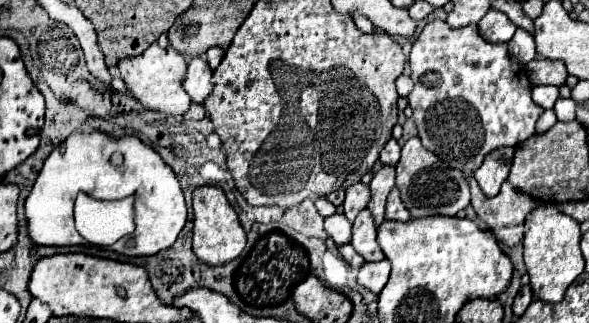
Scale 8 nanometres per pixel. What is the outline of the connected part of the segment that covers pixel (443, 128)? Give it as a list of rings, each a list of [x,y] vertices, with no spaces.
[[[430,20],[422,28],[418,40],[410,52],[410,68],[414,90],[408,94],[412,118],[418,128],[422,144],[438,154],[452,168],[472,174],[484,160],[486,154],[500,146],[518,146],[534,134],[534,124],[542,116],[544,108],[532,100],[532,84],[526,78],[522,64],[512,62],[506,44],[490,44],[478,34],[478,26],[470,24],[464,28],[450,28],[444,20]]]

